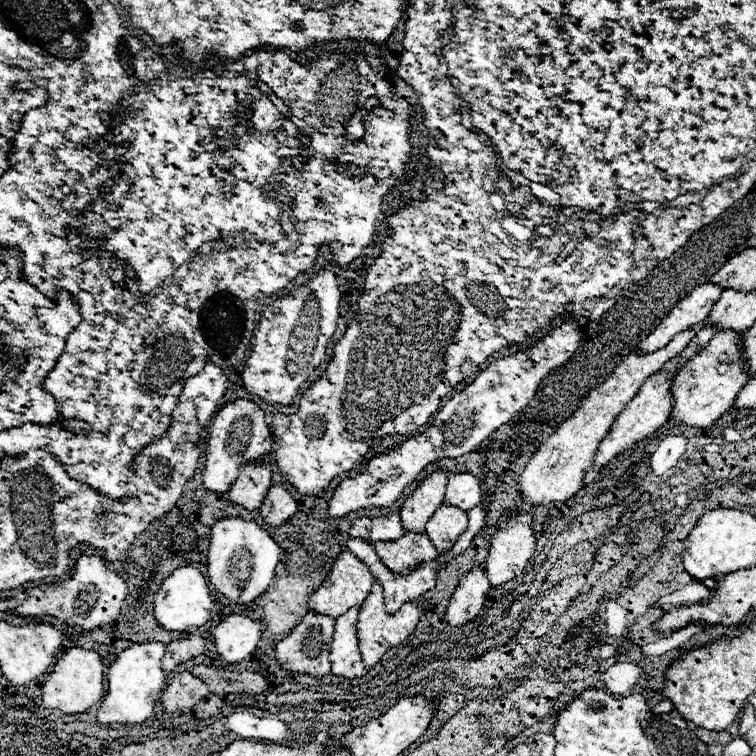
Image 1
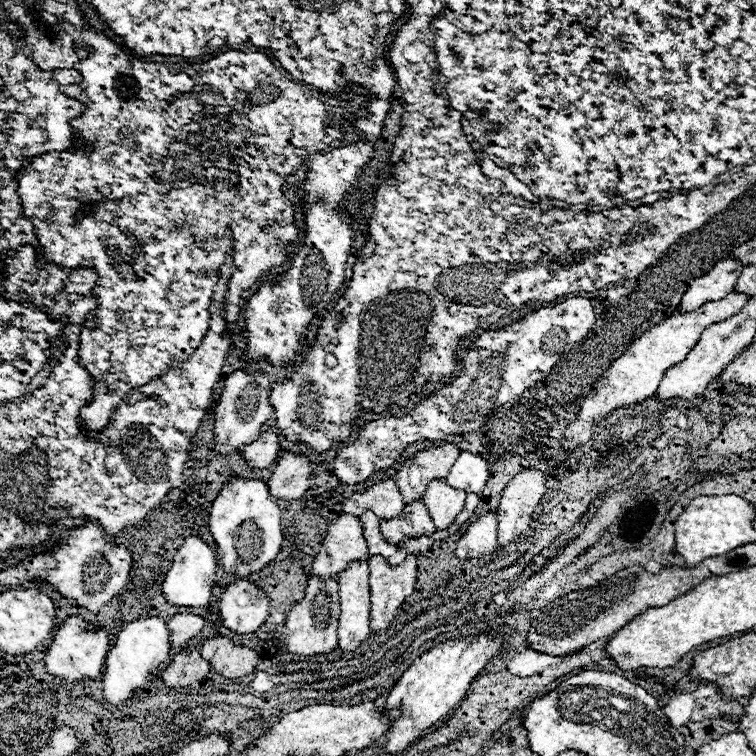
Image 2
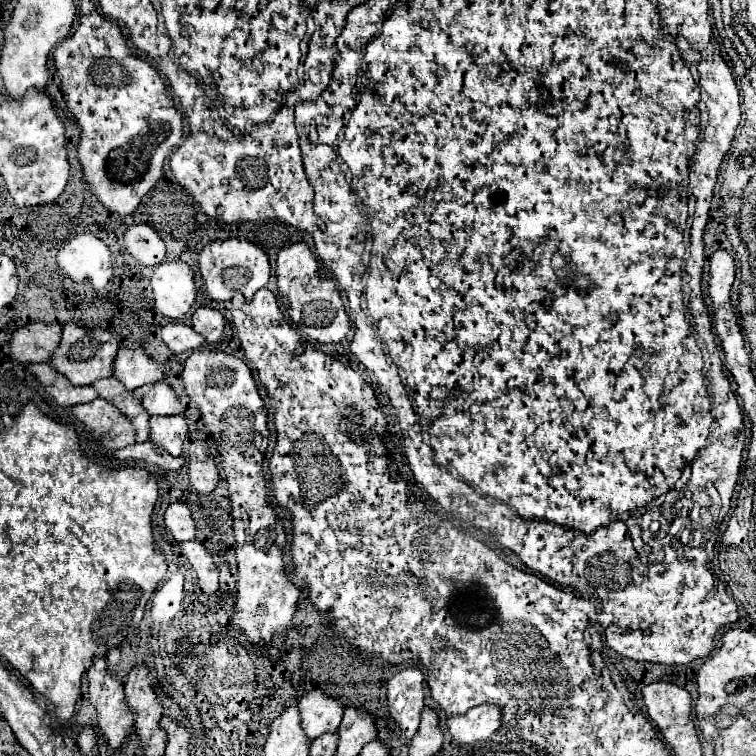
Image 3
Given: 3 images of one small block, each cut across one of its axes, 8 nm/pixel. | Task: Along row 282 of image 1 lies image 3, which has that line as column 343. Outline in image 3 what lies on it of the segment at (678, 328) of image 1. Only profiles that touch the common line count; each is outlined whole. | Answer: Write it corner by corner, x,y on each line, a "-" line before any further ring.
312,690
304,698
300,698
300,714
302,714
302,728
310,740
326,734
336,732
344,706
342,702
336,702
334,698
326,698
326,694

